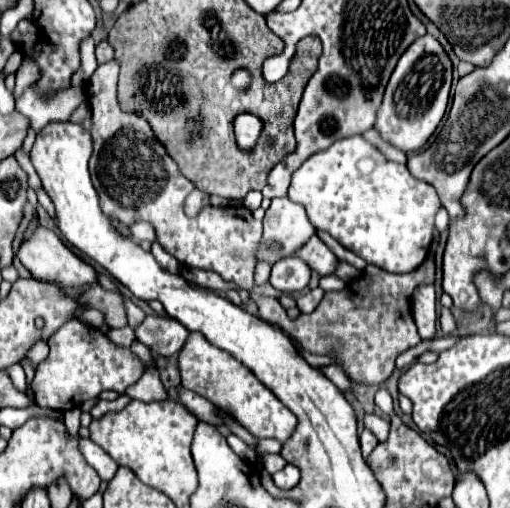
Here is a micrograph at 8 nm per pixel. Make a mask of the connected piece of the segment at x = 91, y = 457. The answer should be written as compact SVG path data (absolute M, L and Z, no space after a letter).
M81 439L79 447L81 447L81 453L83 453L85 461L99 473L99 477L103 481L111 481L118 470L117 463L91 439Z

